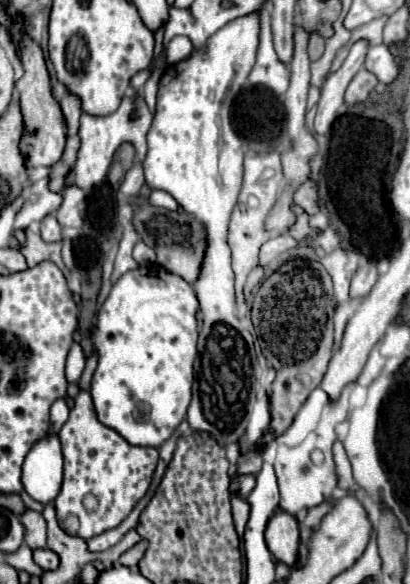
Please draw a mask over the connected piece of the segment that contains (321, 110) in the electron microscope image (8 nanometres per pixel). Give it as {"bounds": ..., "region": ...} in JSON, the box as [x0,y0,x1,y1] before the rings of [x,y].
{"bounds":[315,40,369,134],"region":[[[367,40],[353,42],[343,66],[325,80],[325,84],[321,88],[321,100],[317,104],[317,116],[315,116],[315,132],[317,134],[329,132],[333,120],[337,118],[339,108],[343,106],[343,94],[345,94],[347,84],[363,68],[367,48],[369,48]]]}

